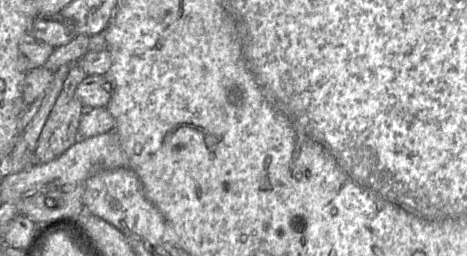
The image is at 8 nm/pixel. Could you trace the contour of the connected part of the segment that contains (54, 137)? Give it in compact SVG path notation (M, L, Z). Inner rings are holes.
M78 61L70 65L69 73L63 84L63 88L53 108L51 109L39 136L36 150L33 156L34 165L45 164L55 160L78 140L79 123L85 108L77 97L76 89L79 83L84 80L86 76L87 75L81 68Z

